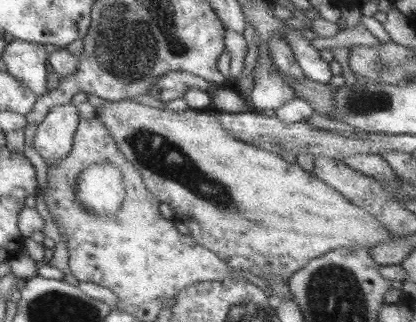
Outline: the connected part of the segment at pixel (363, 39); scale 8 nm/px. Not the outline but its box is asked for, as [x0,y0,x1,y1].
[309,22,382,52]

